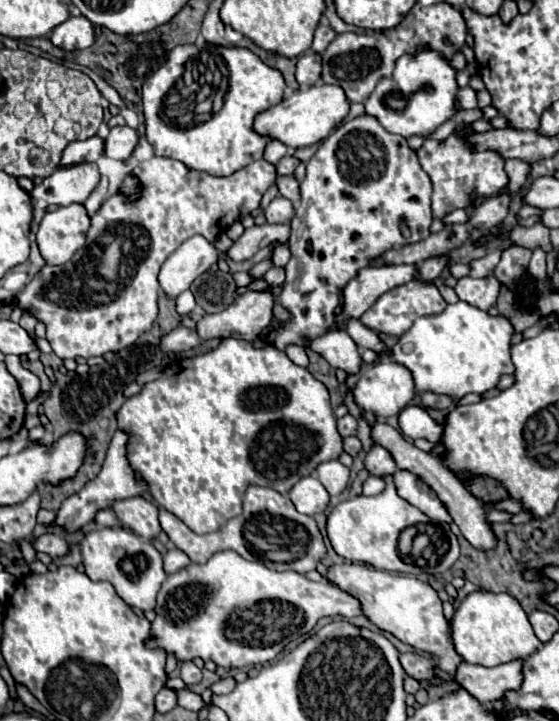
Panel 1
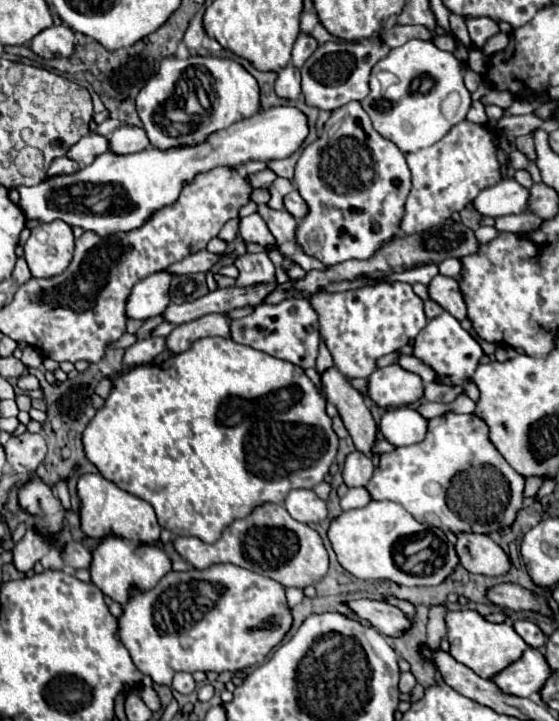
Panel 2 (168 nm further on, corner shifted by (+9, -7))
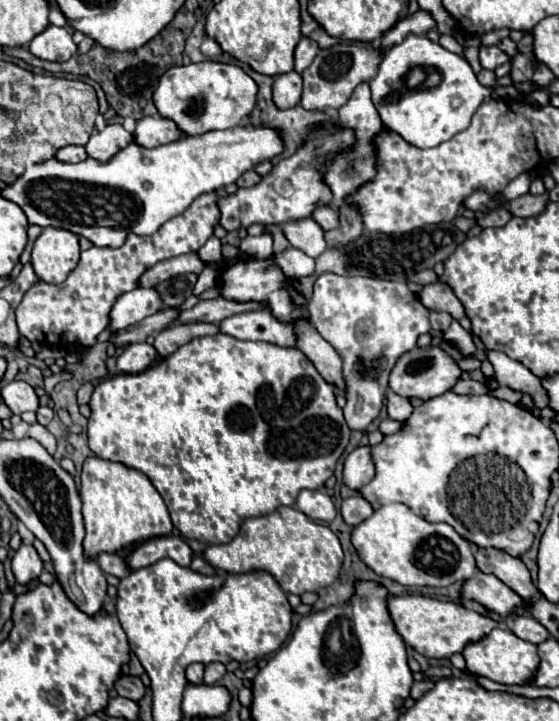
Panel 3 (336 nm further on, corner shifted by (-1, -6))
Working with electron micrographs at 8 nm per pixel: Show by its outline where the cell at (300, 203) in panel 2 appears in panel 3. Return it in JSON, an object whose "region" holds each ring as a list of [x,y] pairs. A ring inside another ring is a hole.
{"region":[[[319,207],[319,209],[315,209],[313,219],[315,219],[325,231],[331,231],[331,229],[337,229],[337,227],[339,227],[339,215],[337,215],[337,211],[331,209],[331,207]]]}

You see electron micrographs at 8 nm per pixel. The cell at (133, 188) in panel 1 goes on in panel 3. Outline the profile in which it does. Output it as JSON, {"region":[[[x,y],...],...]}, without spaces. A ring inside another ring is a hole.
{"region":[[[249,123],[225,129],[225,131],[209,131],[203,135],[183,137],[169,145],[159,145],[153,149],[141,147],[137,143],[127,145],[109,161],[97,161],[87,157],[79,163],[63,163],[59,159],[41,161],[29,165],[21,177],[17,177],[11,185],[1,189],[3,197],[17,203],[27,215],[29,225],[39,227],[59,227],[67,229],[79,237],[89,239],[95,247],[119,247],[125,237],[131,233],[145,237],[155,233],[165,221],[183,213],[193,199],[203,193],[217,191],[229,183],[235,183],[245,171],[253,169],[261,161],[269,161],[283,151],[283,141],[279,131],[269,127],[253,127]]]}

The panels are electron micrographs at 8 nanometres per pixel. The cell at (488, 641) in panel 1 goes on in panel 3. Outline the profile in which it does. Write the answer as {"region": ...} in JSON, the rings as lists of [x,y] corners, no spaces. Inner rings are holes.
{"region":[[[493,629],[487,637],[477,643],[465,647],[463,657],[467,661],[467,669],[475,675],[489,677],[503,685],[529,685],[535,677],[535,669],[539,667],[537,645],[519,639],[509,629]]]}

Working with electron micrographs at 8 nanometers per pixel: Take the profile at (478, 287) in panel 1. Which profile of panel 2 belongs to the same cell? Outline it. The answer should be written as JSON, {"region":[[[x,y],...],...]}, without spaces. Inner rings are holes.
{"region":[[[435,276],[429,282],[429,292],[431,292],[431,300],[435,300],[437,304],[441,304],[447,312],[451,312],[457,320],[467,318],[467,306],[465,306],[465,298],[461,294],[459,282],[447,276]]]}

